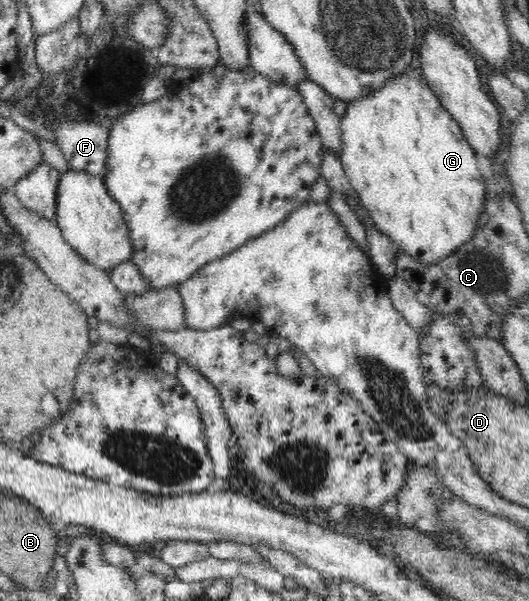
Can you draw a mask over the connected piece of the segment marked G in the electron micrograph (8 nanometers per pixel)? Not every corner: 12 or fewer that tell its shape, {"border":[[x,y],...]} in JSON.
{"border":[[405,73],[348,102],[346,178],[434,265],[486,205],[460,124]]}

